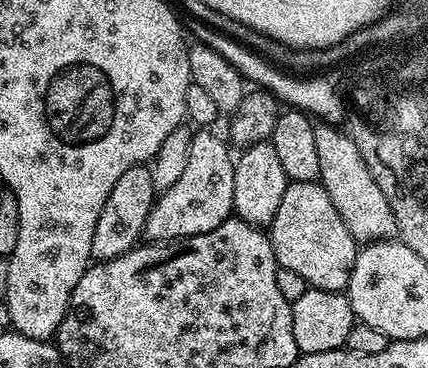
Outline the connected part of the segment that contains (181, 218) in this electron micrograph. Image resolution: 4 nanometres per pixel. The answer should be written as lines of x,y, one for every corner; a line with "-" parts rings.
200,128
193,133
186,172
182,172
182,176
178,176
170,188
159,191
144,225
145,239
153,243
174,242
177,238
210,232
227,218
233,217
234,154
229,143
223,137
220,139
218,135
211,134
212,132
211,129

